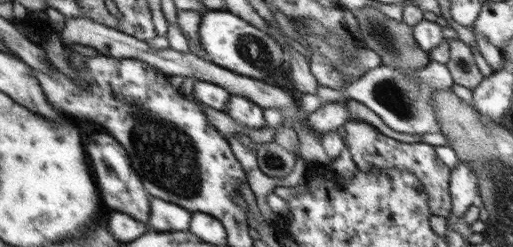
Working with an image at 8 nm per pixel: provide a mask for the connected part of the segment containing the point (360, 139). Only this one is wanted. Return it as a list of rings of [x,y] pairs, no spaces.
[[[351,119],[344,126],[347,146],[353,161],[361,170],[371,172],[374,168],[398,168],[414,174],[426,190],[430,211],[433,215],[449,218],[452,204],[449,183],[452,168],[439,159],[434,146],[425,143],[403,143],[383,135],[376,127],[359,119]]]

